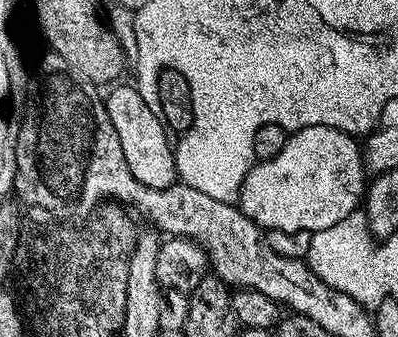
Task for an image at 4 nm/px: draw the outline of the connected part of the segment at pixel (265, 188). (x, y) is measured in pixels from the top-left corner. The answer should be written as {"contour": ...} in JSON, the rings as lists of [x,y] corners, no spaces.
{"contour":[[[311,125],[292,132],[274,159],[254,162],[253,168],[245,174],[239,192],[239,206],[246,217],[265,231],[287,229],[315,232],[350,218],[352,211],[362,206],[366,190],[367,172],[362,144],[345,131],[327,125]]]}

